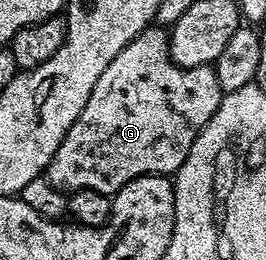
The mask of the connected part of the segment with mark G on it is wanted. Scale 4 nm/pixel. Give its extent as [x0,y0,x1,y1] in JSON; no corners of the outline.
[44,26,223,197]

